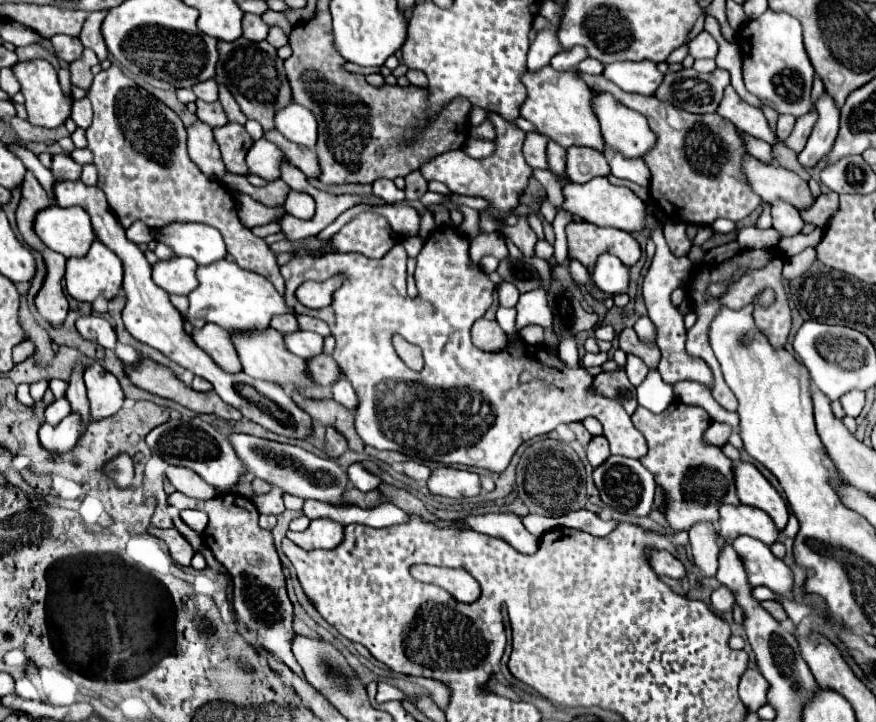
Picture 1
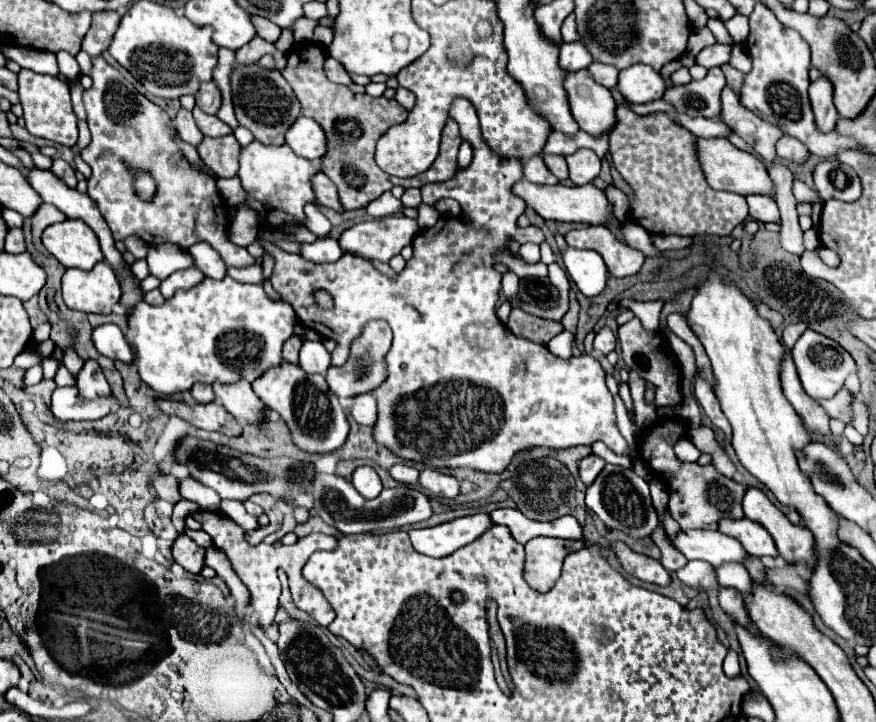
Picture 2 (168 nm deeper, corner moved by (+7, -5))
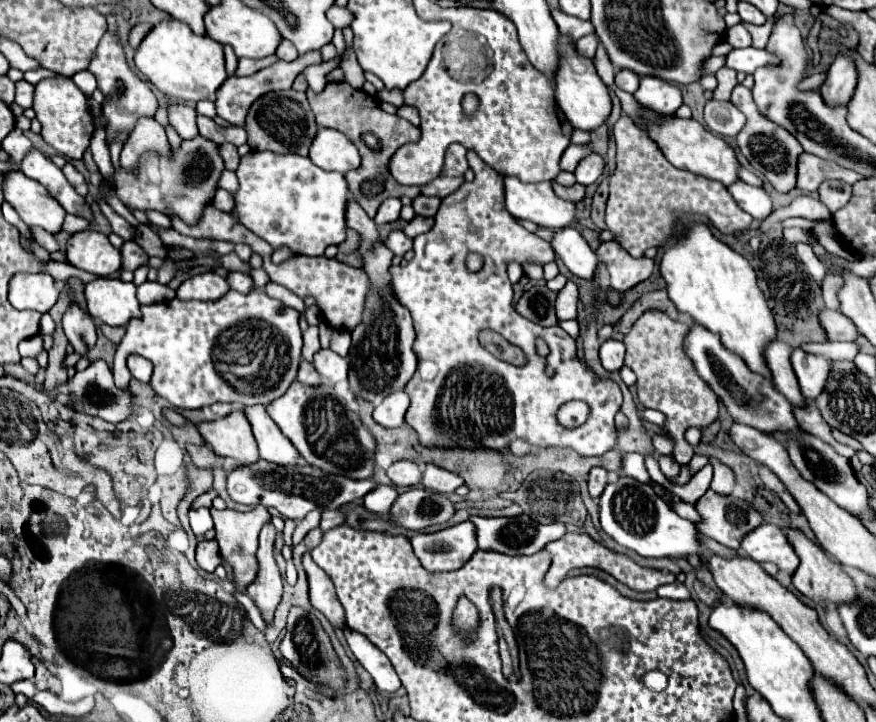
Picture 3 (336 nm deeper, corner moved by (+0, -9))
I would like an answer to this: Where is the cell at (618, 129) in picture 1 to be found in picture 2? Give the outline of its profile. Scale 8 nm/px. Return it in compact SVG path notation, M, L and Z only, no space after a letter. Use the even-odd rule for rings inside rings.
M587 69L569 71L563 87L579 129L589 135L611 131L611 125L615 123L615 101L607 87L595 83Z

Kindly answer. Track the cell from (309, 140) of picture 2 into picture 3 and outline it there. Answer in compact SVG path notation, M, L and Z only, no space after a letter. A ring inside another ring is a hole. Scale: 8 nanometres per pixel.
M320 127L312 145L308 157L314 165L326 169L326 171L340 171L346 173L350 169L356 169L360 165L358 149L350 143L350 139L334 129Z

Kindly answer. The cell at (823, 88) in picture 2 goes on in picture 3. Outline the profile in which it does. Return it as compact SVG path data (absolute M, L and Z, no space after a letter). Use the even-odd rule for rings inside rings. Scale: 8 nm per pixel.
M836 57L828 69L828 77L820 87L820 95L828 105L846 105L856 89L856 67L846 57Z

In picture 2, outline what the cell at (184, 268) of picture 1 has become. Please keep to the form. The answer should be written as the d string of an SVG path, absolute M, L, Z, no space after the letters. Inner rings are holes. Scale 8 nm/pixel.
M191 267L191 269L185 269L185 271L175 271L173 275L169 275L167 279L161 281L159 291L163 293L165 299L169 299L169 297L175 295L177 289L183 289L183 291L193 289L193 287L199 285L203 279L205 279L205 275L203 275L197 267Z

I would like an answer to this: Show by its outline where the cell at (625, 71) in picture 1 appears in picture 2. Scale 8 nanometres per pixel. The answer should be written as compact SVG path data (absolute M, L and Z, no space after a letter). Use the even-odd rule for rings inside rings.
M633 65L619 73L619 91L631 103L649 103L665 93L663 77L647 65Z

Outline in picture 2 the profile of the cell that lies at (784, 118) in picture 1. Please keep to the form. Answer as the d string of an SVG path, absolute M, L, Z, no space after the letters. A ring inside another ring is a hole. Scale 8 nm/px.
M787 135L779 139L777 155L783 159L783 163L795 163L795 165L803 165L809 159L807 147L795 141L795 137L787 137Z

